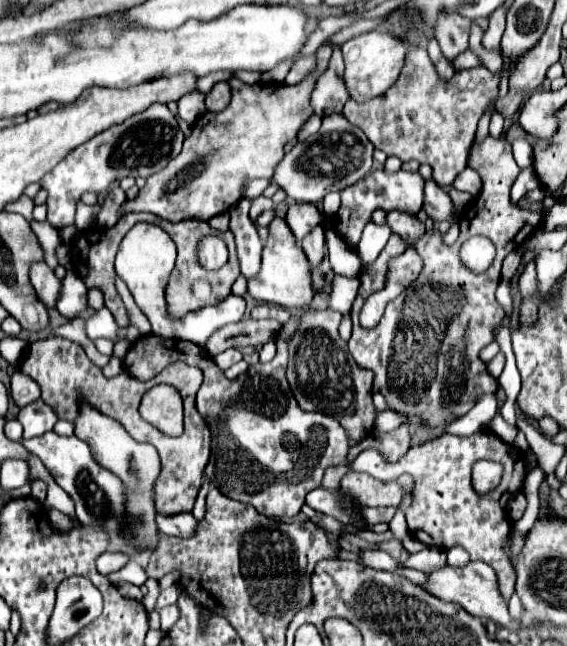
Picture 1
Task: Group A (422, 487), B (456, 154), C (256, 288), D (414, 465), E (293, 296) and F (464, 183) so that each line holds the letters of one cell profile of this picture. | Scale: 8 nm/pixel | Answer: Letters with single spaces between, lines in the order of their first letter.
A D
B
C E
F

